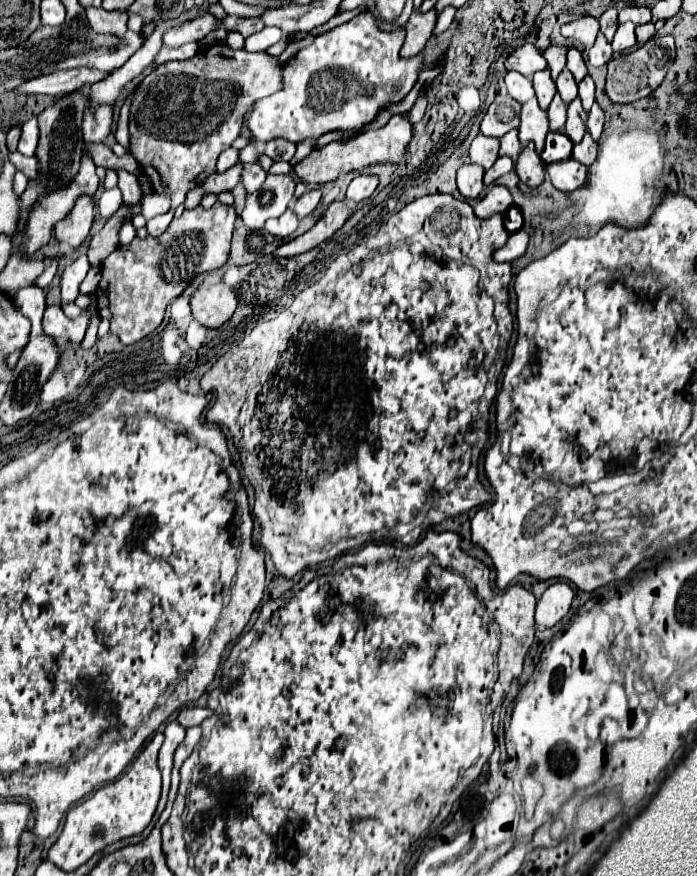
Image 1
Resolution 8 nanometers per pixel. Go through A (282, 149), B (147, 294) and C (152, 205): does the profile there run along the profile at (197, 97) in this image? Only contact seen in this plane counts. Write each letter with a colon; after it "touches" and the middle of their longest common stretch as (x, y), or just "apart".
A: apart
B: touches (163, 232)
C: touches (169, 204)

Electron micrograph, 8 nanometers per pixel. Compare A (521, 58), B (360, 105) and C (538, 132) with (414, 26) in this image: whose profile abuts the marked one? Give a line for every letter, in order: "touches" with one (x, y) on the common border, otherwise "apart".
A: apart
B: touches (402, 45)
C: apart

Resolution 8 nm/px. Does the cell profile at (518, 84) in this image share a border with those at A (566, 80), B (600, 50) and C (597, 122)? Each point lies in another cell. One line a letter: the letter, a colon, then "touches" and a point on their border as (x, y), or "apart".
A: apart
B: apart
C: apart

